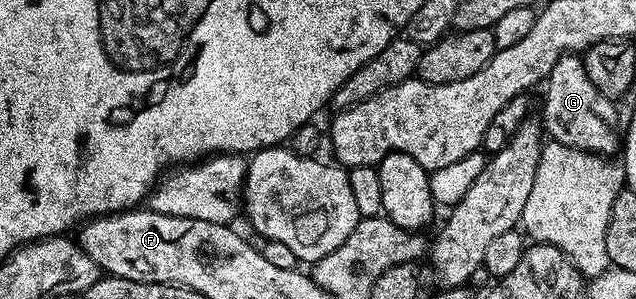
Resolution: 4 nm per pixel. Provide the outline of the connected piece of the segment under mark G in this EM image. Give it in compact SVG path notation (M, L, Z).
M566 53L559 59L546 77L545 89L540 120L551 142L594 154L614 155L619 152L620 125L618 129L618 109L614 106L617 104L605 97L592 79L588 79L585 60L579 54Z

